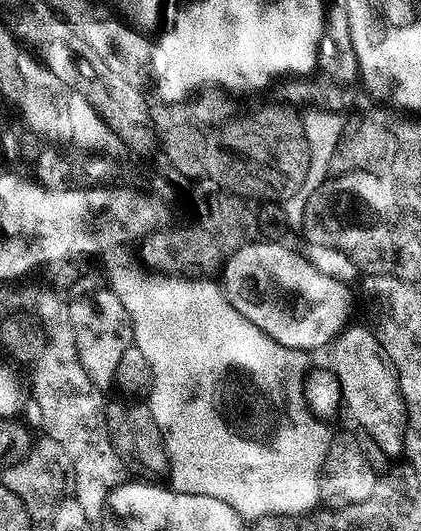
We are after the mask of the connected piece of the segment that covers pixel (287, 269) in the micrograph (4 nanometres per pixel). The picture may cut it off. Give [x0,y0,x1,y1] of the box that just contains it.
[223,240,352,341]

